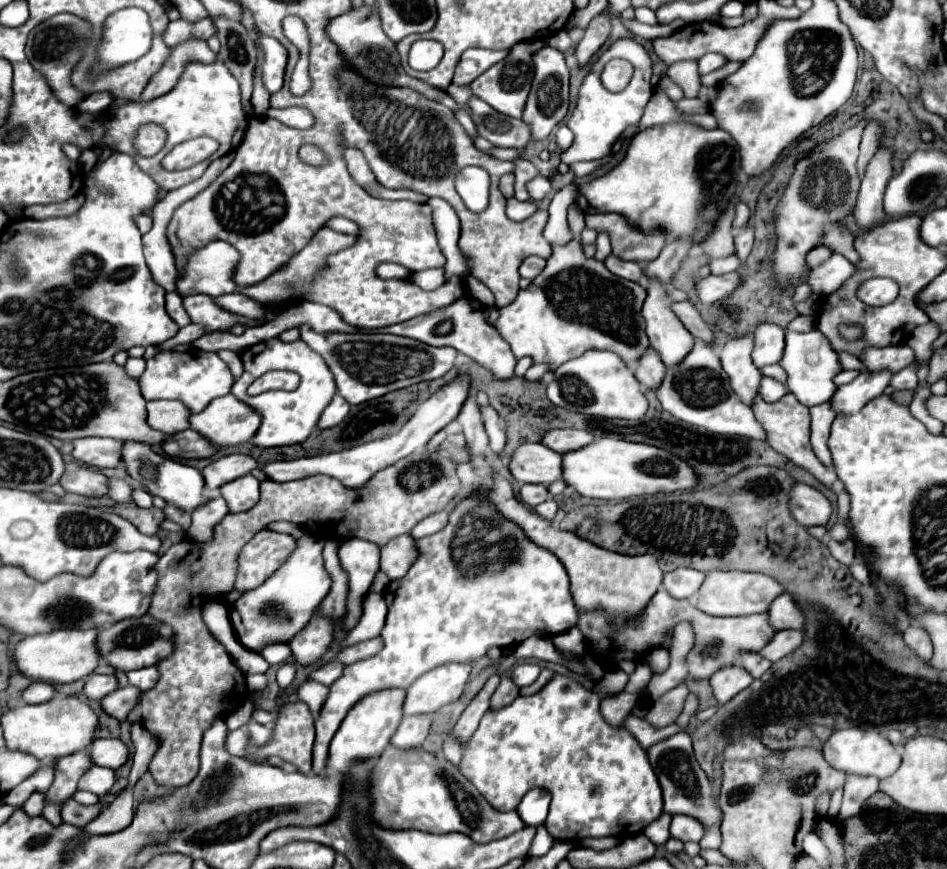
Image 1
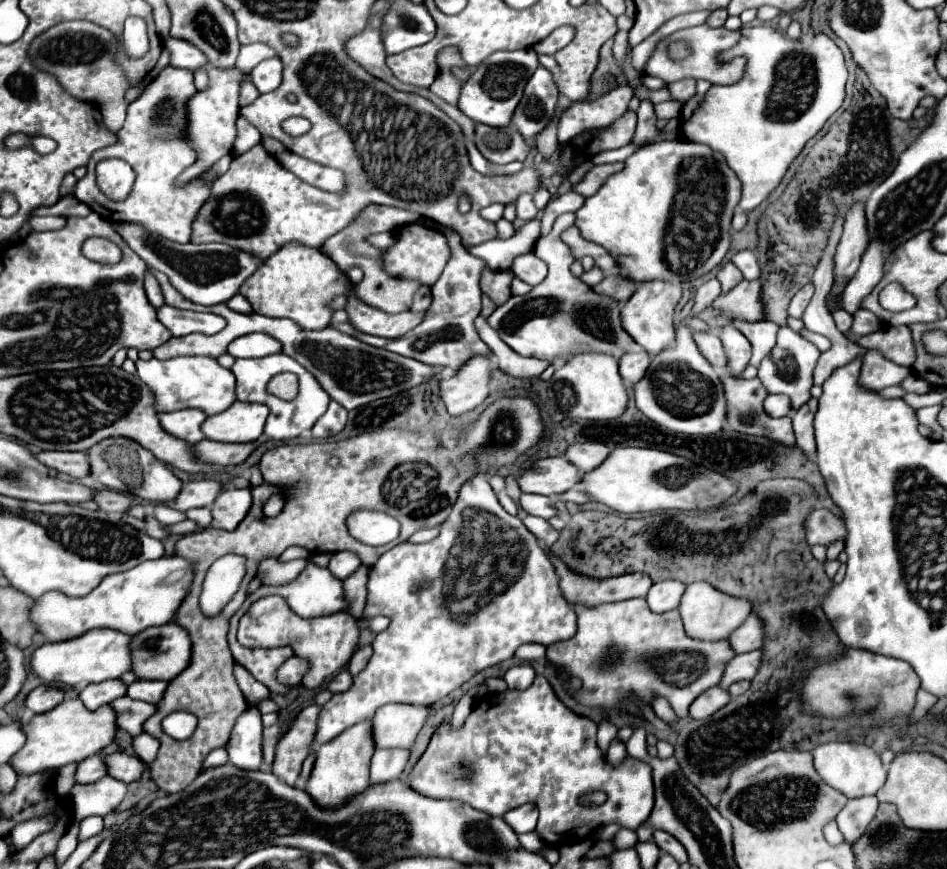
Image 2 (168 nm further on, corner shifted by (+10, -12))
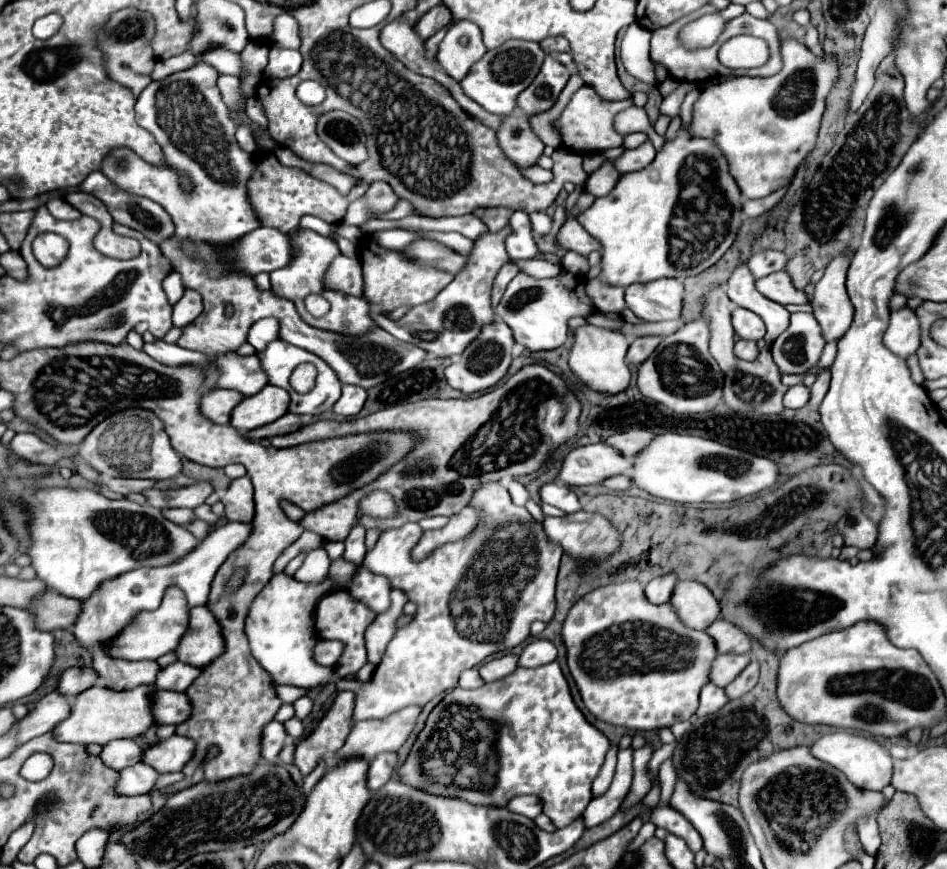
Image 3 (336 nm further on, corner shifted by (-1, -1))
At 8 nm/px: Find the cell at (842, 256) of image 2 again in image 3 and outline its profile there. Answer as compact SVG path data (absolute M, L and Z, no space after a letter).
M853 242L837 258L833 258L825 268L825 276L815 286L811 306L827 342L841 338L853 322L855 308L847 298L845 282L847 282L847 266L851 262L851 254L855 254L855 248L857 244Z

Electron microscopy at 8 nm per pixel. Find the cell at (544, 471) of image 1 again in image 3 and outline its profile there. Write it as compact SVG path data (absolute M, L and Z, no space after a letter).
M605 442L581 446L571 450L557 474L555 482L567 486L587 486L601 484L605 478L621 474L631 468L631 460L623 458L615 448Z

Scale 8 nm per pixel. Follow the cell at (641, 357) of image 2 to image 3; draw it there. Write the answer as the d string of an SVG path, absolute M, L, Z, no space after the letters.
M641 336L641 338L635 338L631 342L631 346L629 346L627 362L635 364L635 366L643 364L651 356L651 352L655 350L655 346L659 346L659 342L661 342L659 336Z

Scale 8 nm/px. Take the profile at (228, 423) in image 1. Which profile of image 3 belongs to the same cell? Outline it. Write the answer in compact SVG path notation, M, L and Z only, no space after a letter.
M267 384L261 392L243 398L233 408L229 424L237 432L249 432L253 428L271 424L277 418L281 418L287 412L287 406L289 406L289 394L277 386Z

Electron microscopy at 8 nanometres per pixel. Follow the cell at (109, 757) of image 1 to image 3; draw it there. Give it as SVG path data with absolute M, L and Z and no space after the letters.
M171 736L167 740L157 742L155 746L143 750L143 762L163 772L179 772L193 756L195 742L183 736Z

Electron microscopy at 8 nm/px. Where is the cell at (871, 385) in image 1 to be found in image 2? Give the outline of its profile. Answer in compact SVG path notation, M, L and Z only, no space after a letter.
M870 349L864 355L864 365L860 373L860 385L872 389L872 391L882 391L884 387L890 385L900 385L908 375L912 373L910 367L896 365L894 361L888 361L880 355L880 351Z

